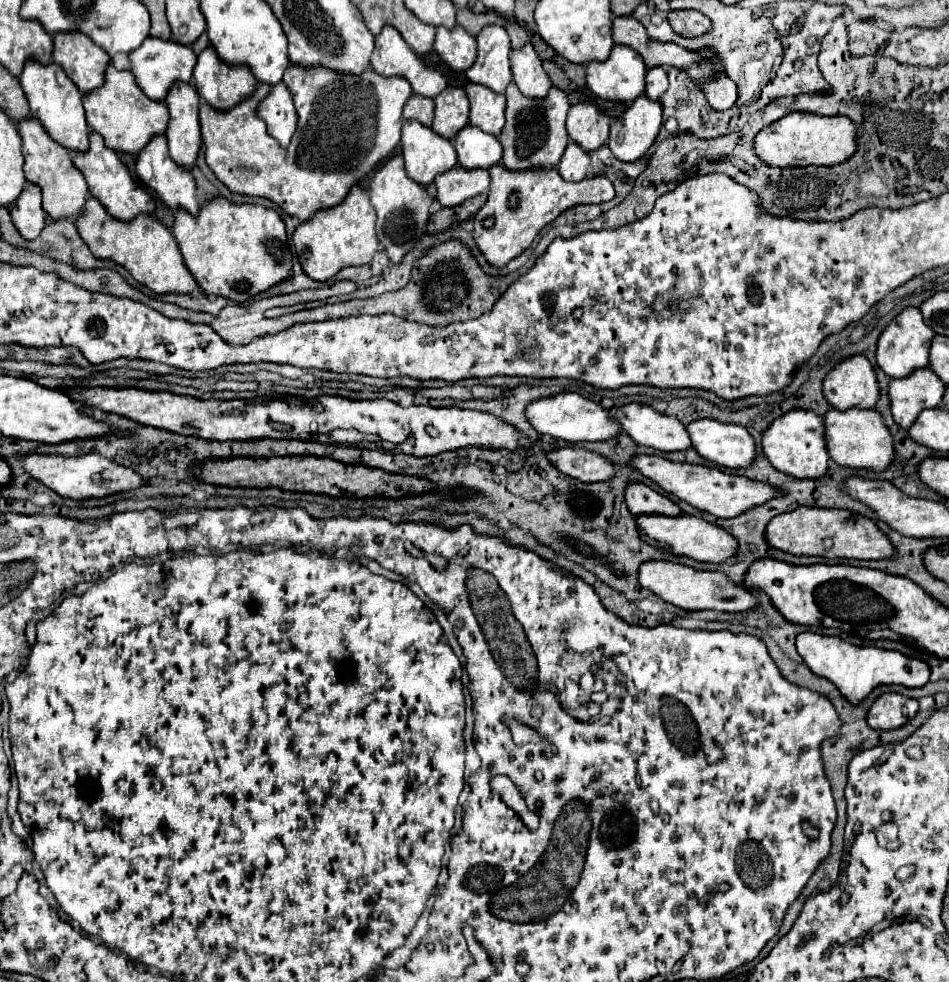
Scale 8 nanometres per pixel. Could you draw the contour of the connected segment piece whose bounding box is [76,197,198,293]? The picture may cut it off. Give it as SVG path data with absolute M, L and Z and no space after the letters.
M88 197L82 213L76 219L76 229L94 257L112 259L114 263L126 267L138 283L146 285L154 293L192 293L198 287L184 265L184 259L170 229L166 229L156 217L148 213L140 213L130 221L120 221L114 219L100 205L100 201Z

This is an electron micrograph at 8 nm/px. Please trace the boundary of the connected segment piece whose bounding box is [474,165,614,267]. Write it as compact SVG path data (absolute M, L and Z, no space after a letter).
M494 165L494 169L488 171L488 201L474 217L474 239L486 259L496 267L504 267L510 259L528 249L538 231L552 223L562 211L582 203L612 201L614 197L614 189L606 177L586 177L580 183L566 183L556 169L510 171L504 165Z

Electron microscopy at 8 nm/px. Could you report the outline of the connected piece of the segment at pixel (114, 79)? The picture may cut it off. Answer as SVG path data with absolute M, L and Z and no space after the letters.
M112 63L106 67L104 85L82 95L82 105L86 111L86 121L92 131L100 133L106 145L114 151L138 153L152 135L164 133L168 125L168 107L164 101L150 101L142 89L136 85L130 71L118 71Z

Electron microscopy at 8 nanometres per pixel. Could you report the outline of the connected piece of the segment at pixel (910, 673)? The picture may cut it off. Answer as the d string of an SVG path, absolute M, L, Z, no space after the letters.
M800 633L796 637L796 649L814 675L832 681L854 705L866 699L868 693L878 685L896 683L904 687L922 687L930 679L930 667L922 659L906 657L900 651L886 651L880 647L856 647L832 635Z

